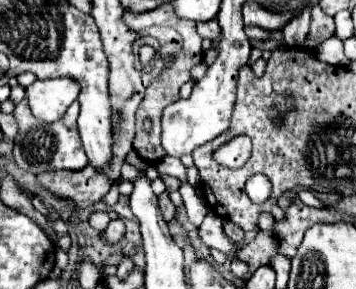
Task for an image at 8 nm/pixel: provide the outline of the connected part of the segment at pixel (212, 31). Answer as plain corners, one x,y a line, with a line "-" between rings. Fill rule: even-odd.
216,20
198,22
198,34
208,40
218,40
220,38
220,24

